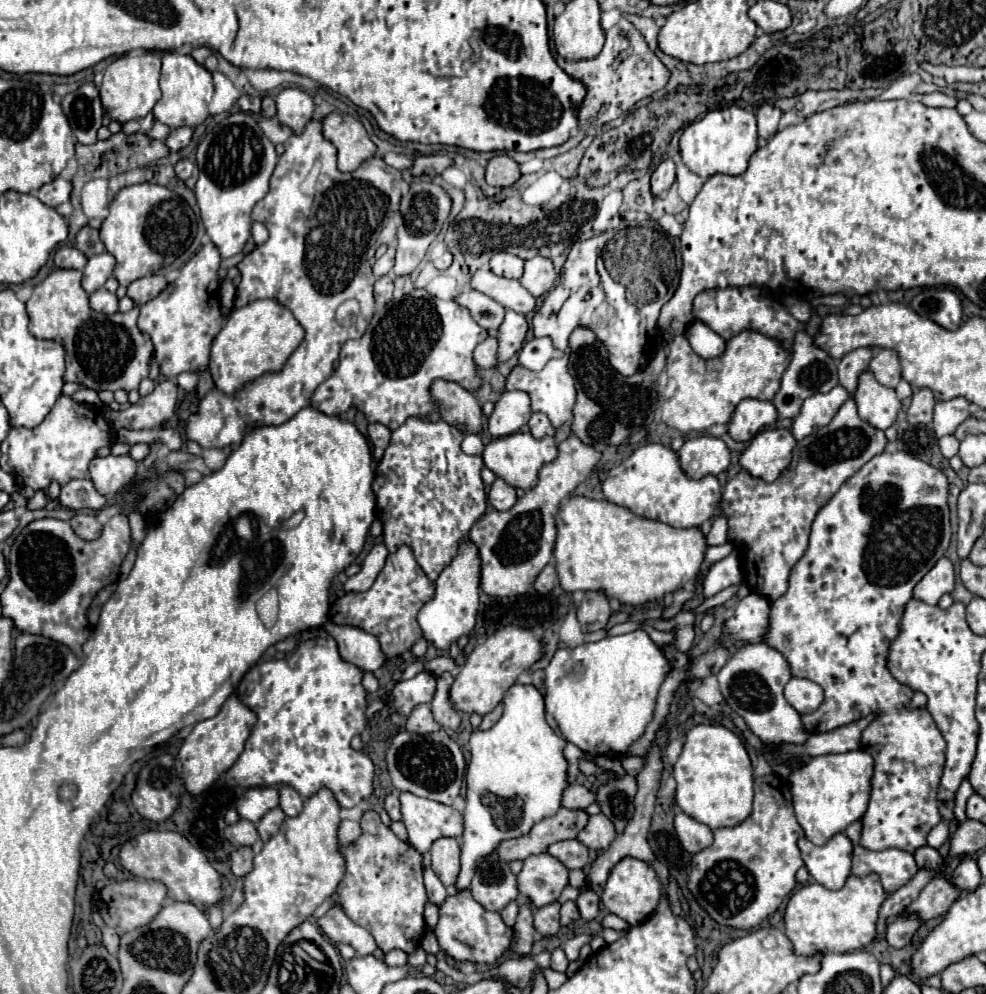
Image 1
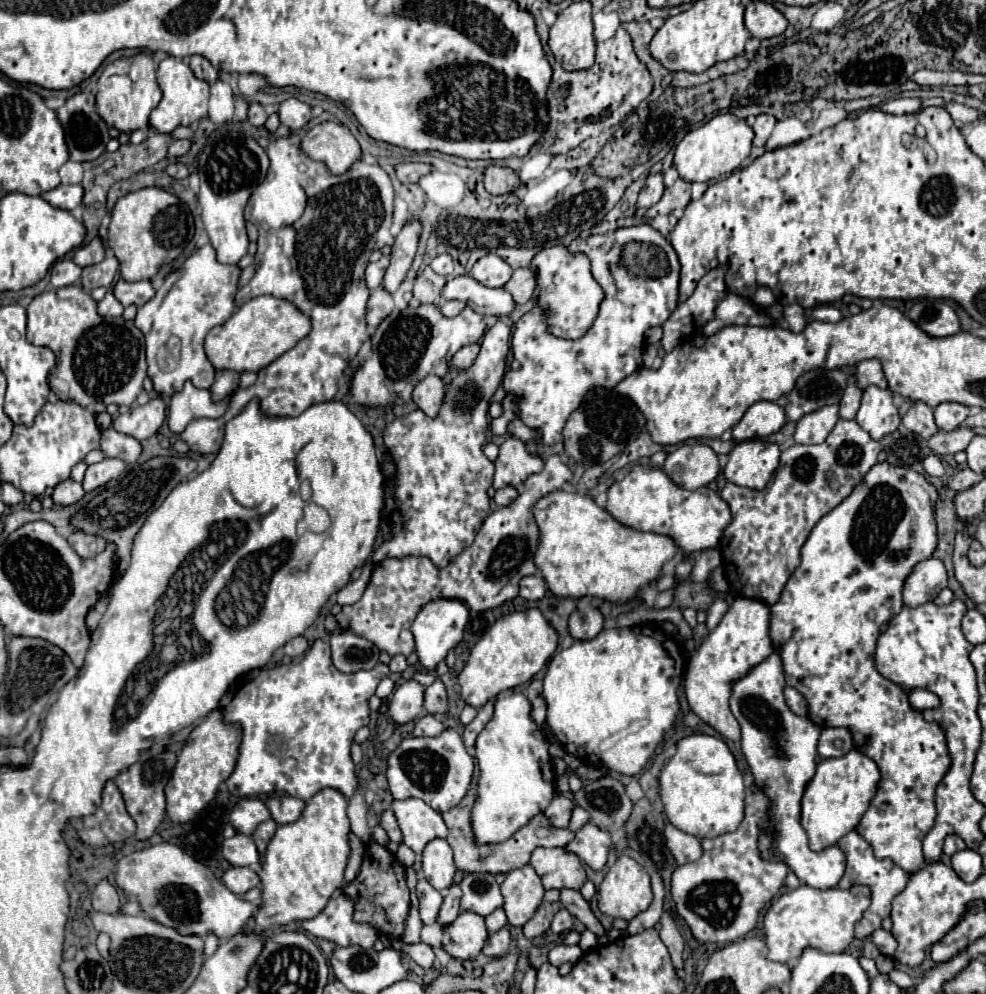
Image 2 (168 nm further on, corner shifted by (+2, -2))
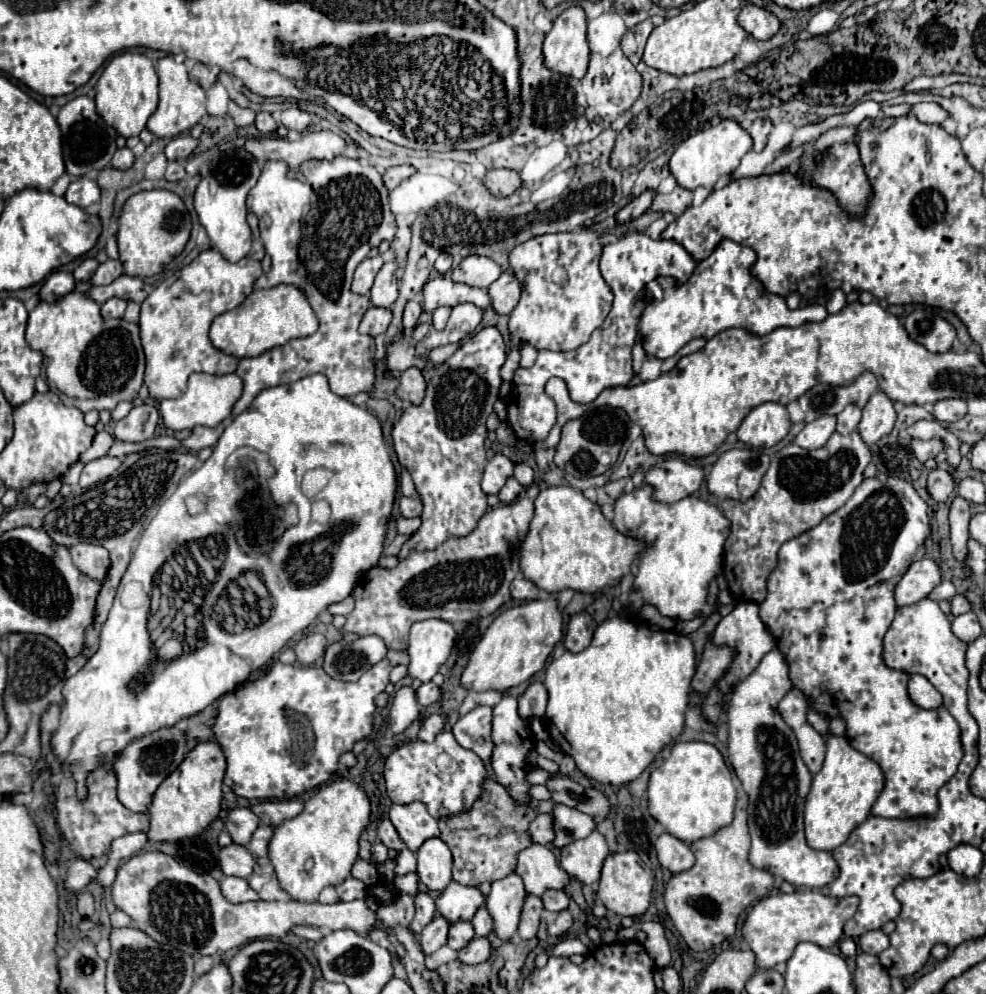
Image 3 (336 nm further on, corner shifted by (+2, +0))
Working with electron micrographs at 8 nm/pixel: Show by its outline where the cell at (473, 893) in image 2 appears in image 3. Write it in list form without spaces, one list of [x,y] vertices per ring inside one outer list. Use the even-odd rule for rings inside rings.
[[[450,882],[438,896],[436,896],[436,914],[444,916],[448,922],[458,920],[472,920],[474,912],[484,904],[484,896],[478,888],[462,886]]]

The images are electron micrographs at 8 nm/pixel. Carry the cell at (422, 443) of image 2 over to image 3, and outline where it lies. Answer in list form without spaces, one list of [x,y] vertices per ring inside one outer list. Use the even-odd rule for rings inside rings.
[[[482,328],[472,338],[468,338],[460,348],[438,366],[432,366],[430,370],[424,370],[426,380],[426,396],[424,400],[416,404],[408,404],[402,412],[402,418],[392,428],[394,438],[394,450],[398,454],[398,462],[410,472],[418,492],[420,500],[424,504],[422,512],[422,526],[418,532],[412,534],[412,538],[402,546],[400,558],[404,558],[410,550],[434,550],[450,536],[468,536],[480,516],[486,512],[486,494],[480,488],[482,472],[486,466],[486,418],[492,414],[492,406],[498,400],[498,390],[502,384],[500,368],[506,362],[506,346],[502,340],[502,334],[498,328]]]

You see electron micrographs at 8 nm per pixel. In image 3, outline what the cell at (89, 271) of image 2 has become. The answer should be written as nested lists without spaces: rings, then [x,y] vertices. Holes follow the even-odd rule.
[[[106,260],[104,264],[98,266],[96,274],[92,276],[92,284],[100,286],[100,284],[110,284],[114,282],[118,276],[122,276],[122,262],[120,260]]]

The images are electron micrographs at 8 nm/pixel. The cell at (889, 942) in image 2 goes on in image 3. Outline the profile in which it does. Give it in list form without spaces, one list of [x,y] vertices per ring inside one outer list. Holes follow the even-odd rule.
[[[874,930],[874,932],[866,932],[858,938],[858,948],[866,954],[880,954],[890,946],[888,936],[882,930]]]

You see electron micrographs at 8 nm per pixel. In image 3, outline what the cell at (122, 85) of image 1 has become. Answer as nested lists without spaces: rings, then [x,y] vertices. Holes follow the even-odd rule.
[[[122,52],[116,54],[108,66],[104,68],[98,84],[96,84],[96,112],[118,130],[124,138],[138,136],[150,118],[150,114],[158,106],[158,76],[154,64],[144,54]]]

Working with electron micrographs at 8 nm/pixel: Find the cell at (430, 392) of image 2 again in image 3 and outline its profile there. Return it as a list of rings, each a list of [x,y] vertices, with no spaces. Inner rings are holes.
[[[408,368],[402,372],[400,380],[398,380],[398,388],[396,388],[396,396],[404,402],[412,402],[412,404],[420,404],[422,396],[426,390],[426,382],[422,376],[422,370],[418,368]]]

